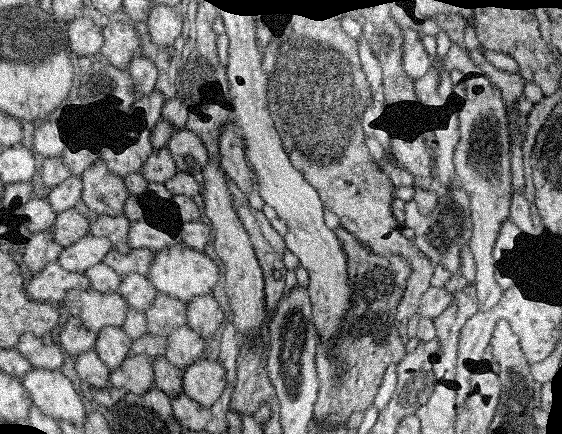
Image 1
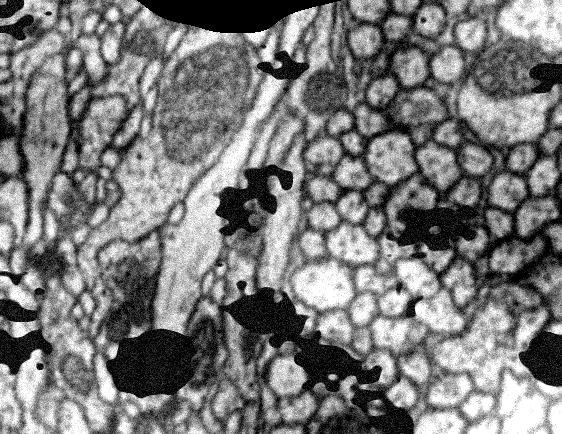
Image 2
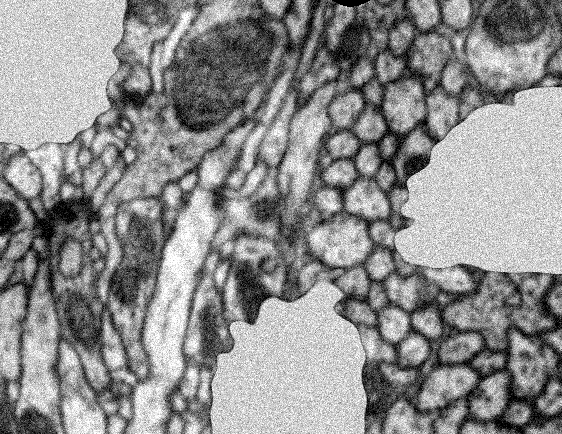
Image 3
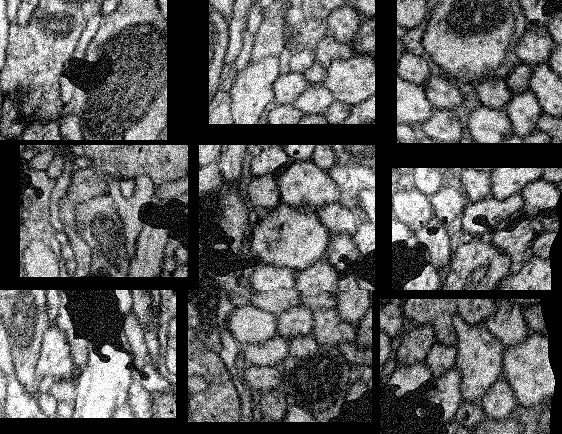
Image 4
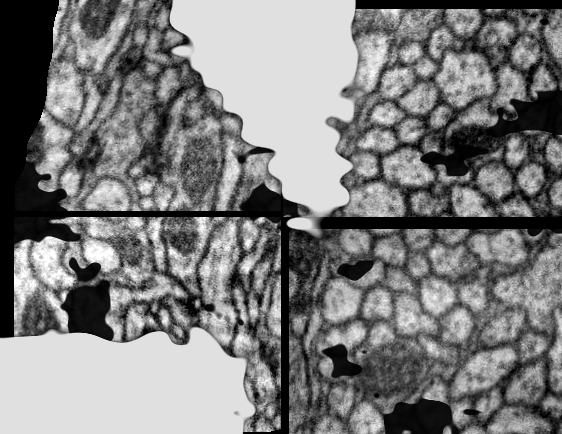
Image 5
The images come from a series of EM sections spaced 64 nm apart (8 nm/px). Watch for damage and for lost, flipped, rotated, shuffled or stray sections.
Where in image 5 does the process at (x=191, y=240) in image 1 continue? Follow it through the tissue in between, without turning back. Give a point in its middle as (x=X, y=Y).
(x=365, y=165)

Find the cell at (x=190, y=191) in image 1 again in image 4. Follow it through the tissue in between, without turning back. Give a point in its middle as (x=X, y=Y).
(x=284, y=115)

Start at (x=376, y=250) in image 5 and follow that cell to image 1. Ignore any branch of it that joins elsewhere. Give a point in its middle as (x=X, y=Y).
(x=166, y=313)

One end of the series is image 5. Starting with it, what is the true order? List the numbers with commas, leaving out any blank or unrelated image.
5, 4, 3, 2, 1

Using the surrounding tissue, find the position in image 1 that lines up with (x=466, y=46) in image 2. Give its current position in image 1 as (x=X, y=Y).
(x=70, y=17)

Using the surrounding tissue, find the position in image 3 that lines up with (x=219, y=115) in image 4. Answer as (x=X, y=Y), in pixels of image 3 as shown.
(x=268, y=138)

